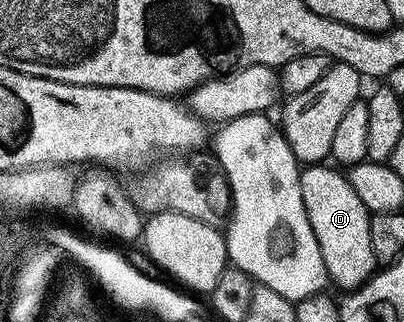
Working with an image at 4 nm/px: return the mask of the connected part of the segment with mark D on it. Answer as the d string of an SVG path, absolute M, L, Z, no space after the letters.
M307 165L300 170L301 197L313 237L319 242L328 280L339 287L347 287L343 289L354 289L363 286L377 270L373 245L369 241L372 212L368 211L361 197L357 197L350 178L342 170L327 166Z

